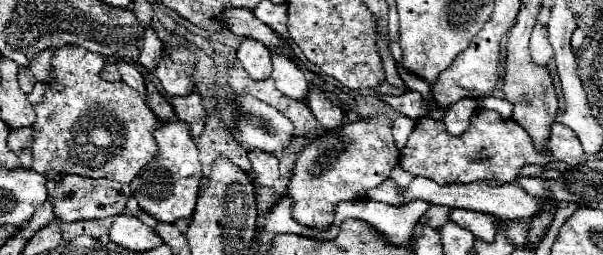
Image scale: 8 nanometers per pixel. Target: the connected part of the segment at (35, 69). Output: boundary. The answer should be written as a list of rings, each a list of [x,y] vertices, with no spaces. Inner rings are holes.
[[[54,49],[40,51],[40,53],[34,55],[34,59],[30,61],[28,71],[30,71],[32,77],[34,77],[34,83],[44,83],[44,85],[52,87],[54,91],[62,91],[62,83],[58,83],[58,81],[52,77],[52,55],[54,55]]]

